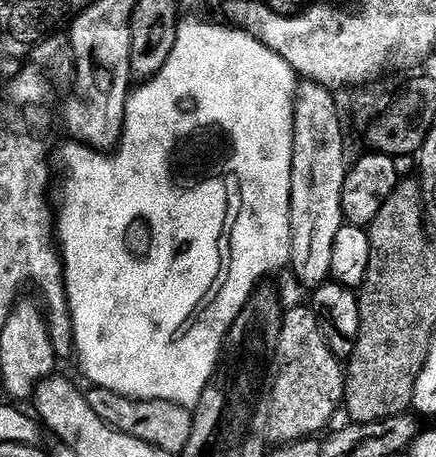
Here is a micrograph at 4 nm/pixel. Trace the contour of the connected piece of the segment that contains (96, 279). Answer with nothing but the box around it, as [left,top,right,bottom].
[57,16,297,408]

